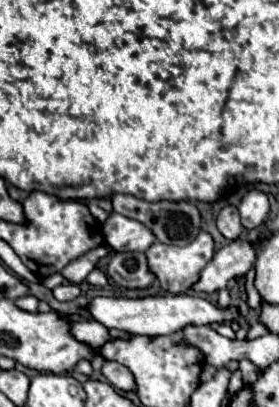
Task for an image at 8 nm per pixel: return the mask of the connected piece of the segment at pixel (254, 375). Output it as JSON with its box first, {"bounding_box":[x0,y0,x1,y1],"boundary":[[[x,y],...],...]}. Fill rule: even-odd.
{"bounding_box":[238,359,260,385],"boundary":[[[242,359],[242,361],[240,361],[238,371],[242,373],[242,381],[244,381],[244,385],[252,385],[252,383],[256,383],[256,379],[258,379],[258,375],[260,375],[258,367],[256,367],[254,363],[246,361],[246,359]]]}

